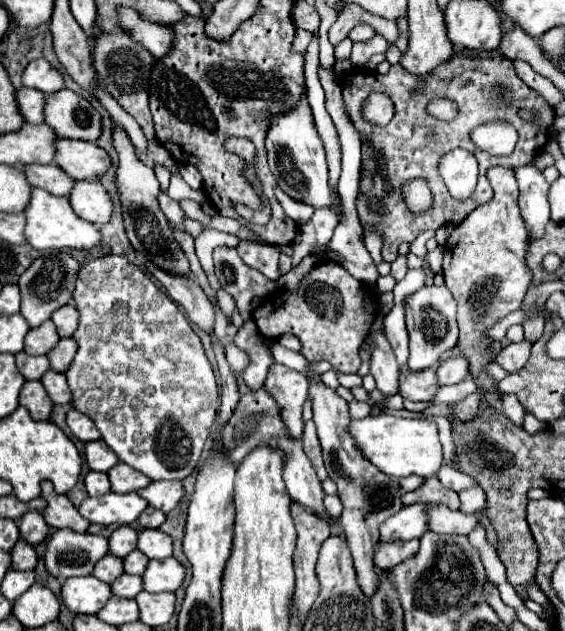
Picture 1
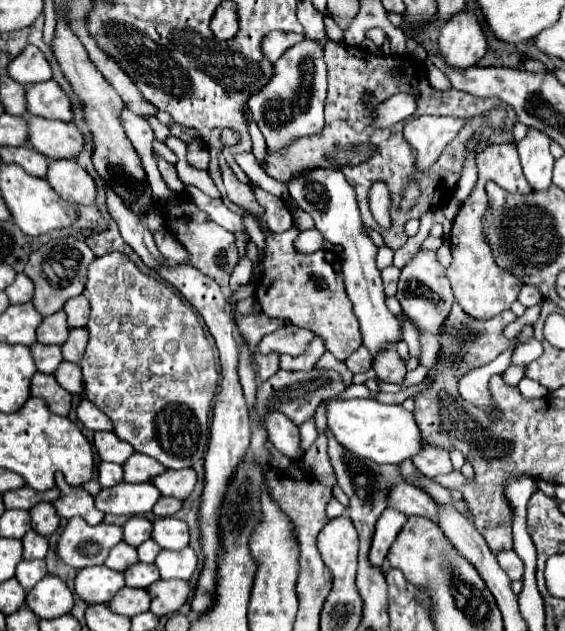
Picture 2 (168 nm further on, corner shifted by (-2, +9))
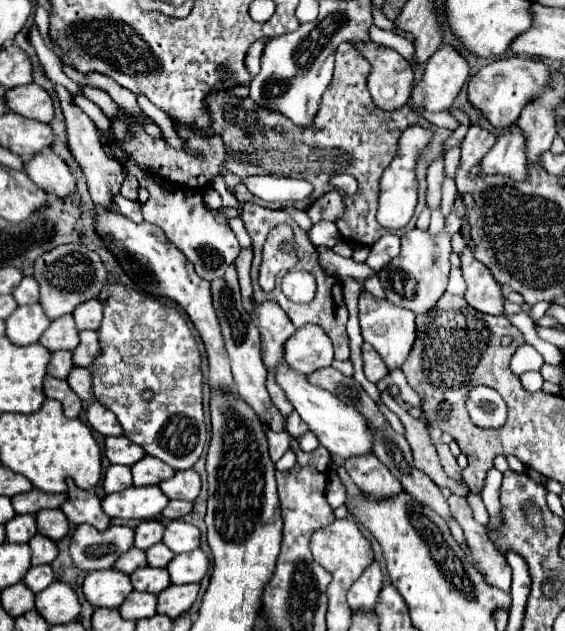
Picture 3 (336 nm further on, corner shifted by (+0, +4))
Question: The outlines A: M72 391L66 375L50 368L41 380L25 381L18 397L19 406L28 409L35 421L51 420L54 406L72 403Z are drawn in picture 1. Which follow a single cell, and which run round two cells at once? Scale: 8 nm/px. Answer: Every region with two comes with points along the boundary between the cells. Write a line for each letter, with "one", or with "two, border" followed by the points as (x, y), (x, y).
A: two, border (40, 380), (48, 397), (55, 404)

